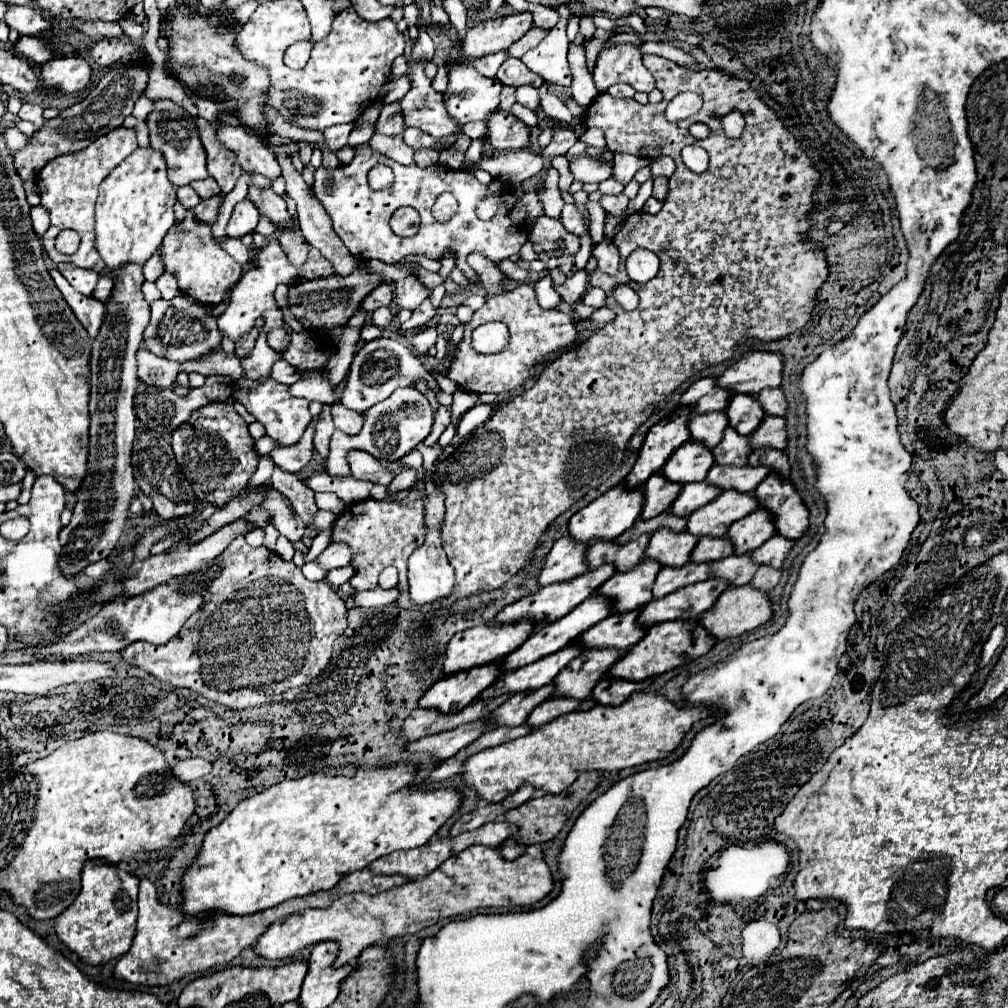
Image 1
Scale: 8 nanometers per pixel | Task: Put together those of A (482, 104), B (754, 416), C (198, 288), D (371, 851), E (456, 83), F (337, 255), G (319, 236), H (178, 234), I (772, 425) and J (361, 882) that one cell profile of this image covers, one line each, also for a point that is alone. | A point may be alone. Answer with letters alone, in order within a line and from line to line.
A E
B
C H
D
F G
I
J

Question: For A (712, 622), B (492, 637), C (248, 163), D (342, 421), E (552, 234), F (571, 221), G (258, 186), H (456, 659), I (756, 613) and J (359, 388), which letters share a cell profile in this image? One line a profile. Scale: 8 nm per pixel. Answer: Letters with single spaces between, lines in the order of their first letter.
A I
B H
C
D
E
F
G
J

